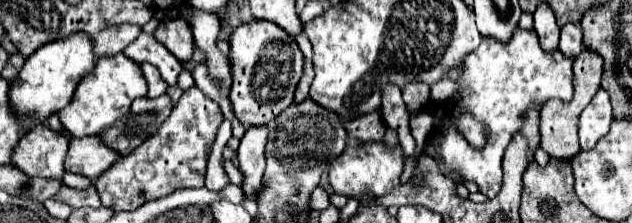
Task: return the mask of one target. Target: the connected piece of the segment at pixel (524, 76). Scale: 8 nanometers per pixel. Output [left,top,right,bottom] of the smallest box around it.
[432,27,574,199]

